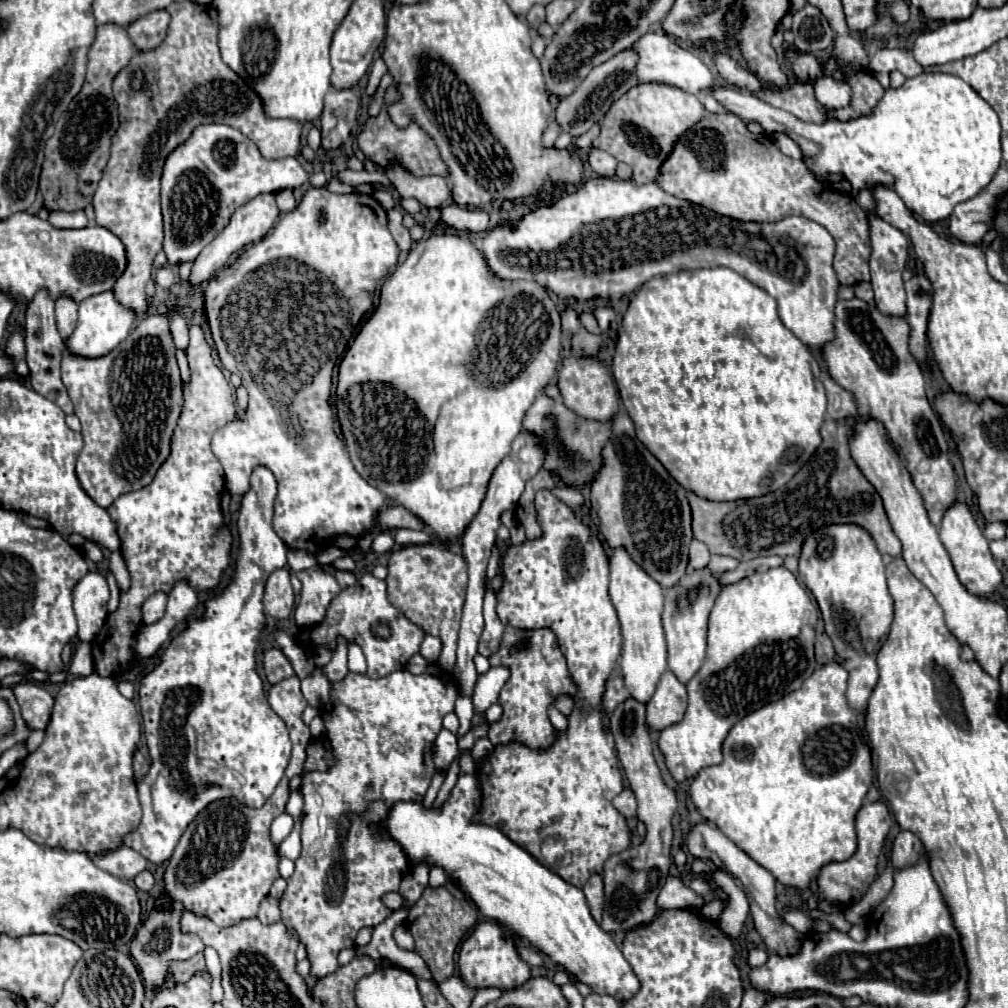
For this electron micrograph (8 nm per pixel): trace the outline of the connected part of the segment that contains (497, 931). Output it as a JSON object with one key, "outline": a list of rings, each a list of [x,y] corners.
{"outline":[[[482,921],[474,927],[472,935],[466,937],[466,941],[460,947],[458,957],[458,969],[460,977],[470,987],[500,987],[500,989],[514,989],[520,987],[530,979],[530,967],[520,957],[516,949],[516,937],[506,935],[504,929],[496,921]]]}

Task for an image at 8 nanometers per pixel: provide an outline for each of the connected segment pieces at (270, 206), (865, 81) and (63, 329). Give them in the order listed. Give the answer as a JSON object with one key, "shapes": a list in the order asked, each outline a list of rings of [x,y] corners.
{"shapes":[[[[276,191],[274,193],[262,193],[262,195],[254,197],[254,199],[250,199],[248,203],[236,207],[236,211],[232,213],[232,219],[224,227],[224,231],[212,243],[208,243],[202,249],[202,253],[196,257],[188,281],[194,283],[194,285],[198,285],[198,283],[204,283],[204,281],[212,279],[226,265],[226,261],[228,261],[228,257],[232,253],[240,251],[244,245],[258,243],[272,229],[274,223],[276,223]]],[[[868,71],[852,75],[848,83],[852,85],[852,103],[846,109],[834,111],[834,117],[838,121],[850,121],[862,115],[870,115],[876,103],[884,97],[884,87]]],[[[60,295],[56,299],[56,325],[62,337],[70,335],[76,327],[76,315],[78,315],[78,303],[70,295]]]]}

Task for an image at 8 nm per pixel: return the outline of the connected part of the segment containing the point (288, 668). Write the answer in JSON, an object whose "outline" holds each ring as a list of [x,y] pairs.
{"outline":[[[274,647],[264,653],[264,673],[266,673],[268,683],[276,685],[278,681],[294,675],[294,669],[290,661],[284,657],[284,653],[278,647]]]}

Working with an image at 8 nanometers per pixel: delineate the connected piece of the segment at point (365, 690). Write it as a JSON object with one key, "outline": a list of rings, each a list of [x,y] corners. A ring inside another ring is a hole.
{"outline":[[[428,665],[428,669],[422,673],[422,675],[412,675],[410,671],[406,669],[400,669],[400,671],[394,671],[390,673],[388,677],[380,677],[380,679],[372,679],[372,677],[366,677],[362,673],[348,673],[342,681],[332,683],[332,693],[327,704],[323,705],[320,709],[320,716],[324,719],[324,725],[326,725],[326,737],[332,745],[332,755],[334,755],[334,763],[326,769],[324,772],[318,773],[306,773],[304,779],[302,779],[302,795],[304,795],[304,819],[302,819],[302,853],[300,857],[296,859],[296,869],[292,873],[292,877],[288,879],[288,887],[284,891],[284,895],[280,897],[280,911],[282,911],[282,923],[288,925],[288,927],[294,927],[300,935],[300,943],[306,945],[306,953],[308,953],[308,961],[312,965],[310,973],[312,977],[326,977],[330,973],[334,973],[338,969],[338,953],[340,949],[344,947],[352,947],[354,945],[354,939],[358,935],[358,931],[362,927],[376,927],[378,923],[382,923],[386,917],[392,915],[392,909],[388,909],[384,903],[382,903],[382,895],[386,893],[392,893],[392,891],[398,891],[400,887],[400,881],[402,881],[402,871],[408,871],[410,869],[410,863],[404,855],[404,851],[392,841],[388,839],[386,835],[382,833],[374,833],[370,827],[372,825],[378,825],[384,817],[386,817],[386,809],[396,803],[396,801],[408,801],[408,799],[414,799],[414,801],[420,801],[426,791],[428,791],[428,785],[430,785],[430,777],[432,777],[432,769],[430,769],[430,749],[434,745],[434,739],[436,735],[442,731],[442,719],[446,713],[454,711],[454,701],[458,697],[458,687],[454,685],[452,681],[452,675],[448,671],[442,671],[438,665]],[[372,801],[382,801],[386,807],[368,807]]]}

